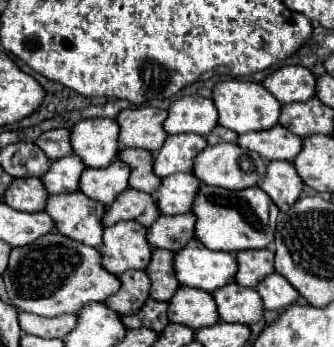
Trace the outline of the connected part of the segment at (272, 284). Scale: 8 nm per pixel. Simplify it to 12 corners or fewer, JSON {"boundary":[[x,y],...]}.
{"boundary":[[280,274],[258,284],[266,310],[286,310],[300,298]]}

